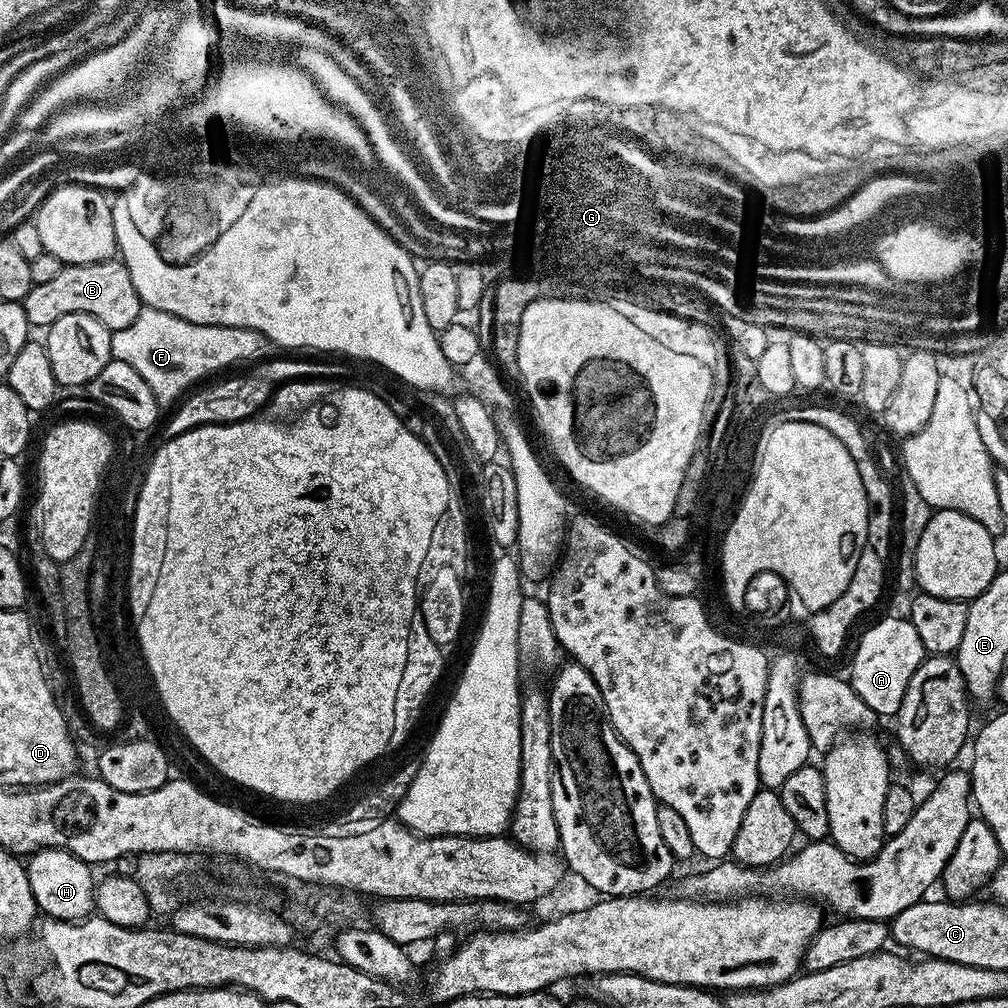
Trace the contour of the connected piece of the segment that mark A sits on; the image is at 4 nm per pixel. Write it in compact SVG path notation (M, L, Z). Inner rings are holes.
M892 616L889 620L880 620L873 628L864 632L864 637L856 644L856 653L852 656L852 676L850 683L853 690L870 706L877 717L895 717L902 706L902 698L906 694L906 686L910 686L910 678L914 678L914 670L926 658L922 638L918 638L918 630L914 630L911 620Z

